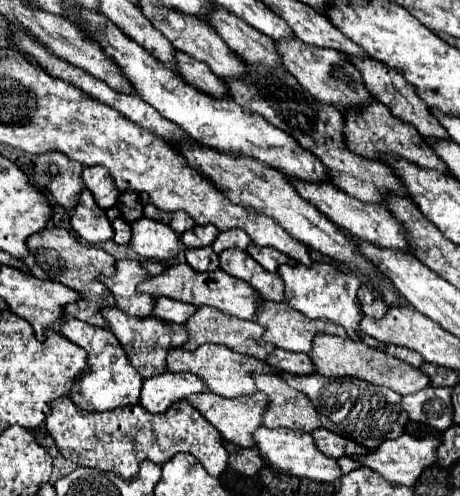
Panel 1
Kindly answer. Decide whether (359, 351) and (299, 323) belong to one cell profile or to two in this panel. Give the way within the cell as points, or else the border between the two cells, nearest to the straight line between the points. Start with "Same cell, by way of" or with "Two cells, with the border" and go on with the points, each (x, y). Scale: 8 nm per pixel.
Two cells, with the border (309, 354), (311, 353), (312, 345), (314, 345), (314, 339), (318, 337), (318, 335), (335, 335), (340, 336), (344, 339), (349, 339)

